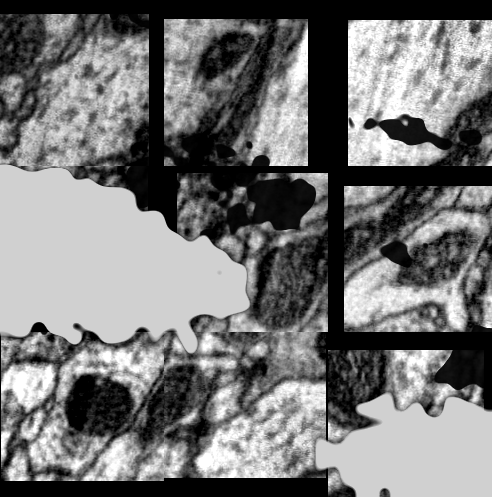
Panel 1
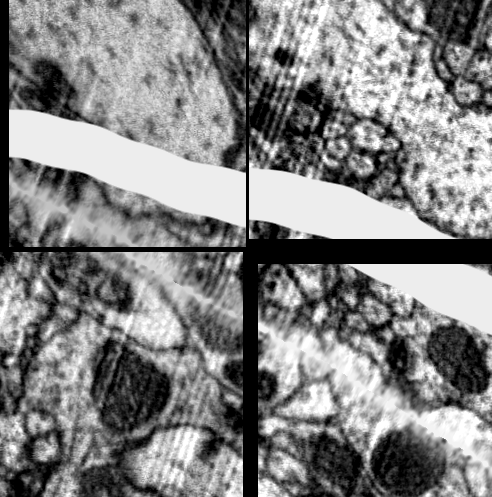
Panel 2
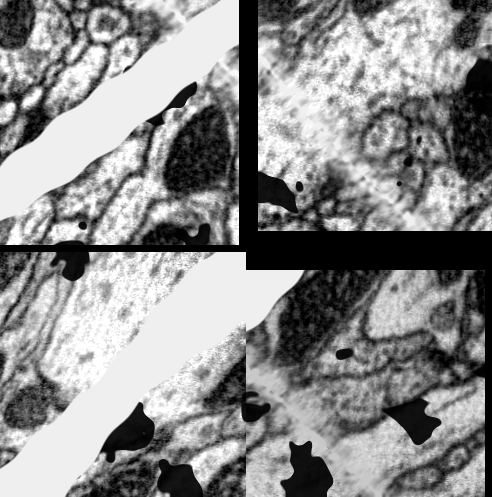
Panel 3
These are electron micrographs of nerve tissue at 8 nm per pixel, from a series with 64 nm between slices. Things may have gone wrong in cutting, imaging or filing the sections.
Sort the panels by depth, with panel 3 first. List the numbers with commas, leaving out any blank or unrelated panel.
3, 1, 2

